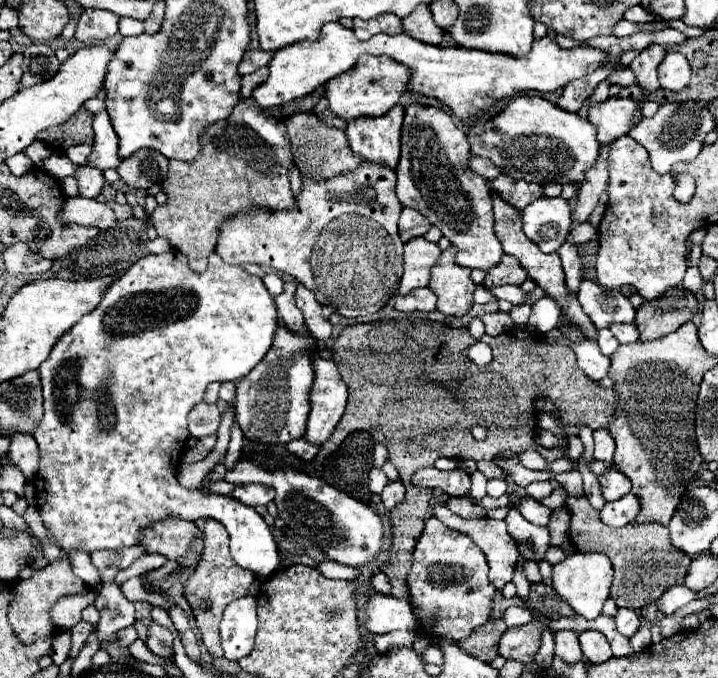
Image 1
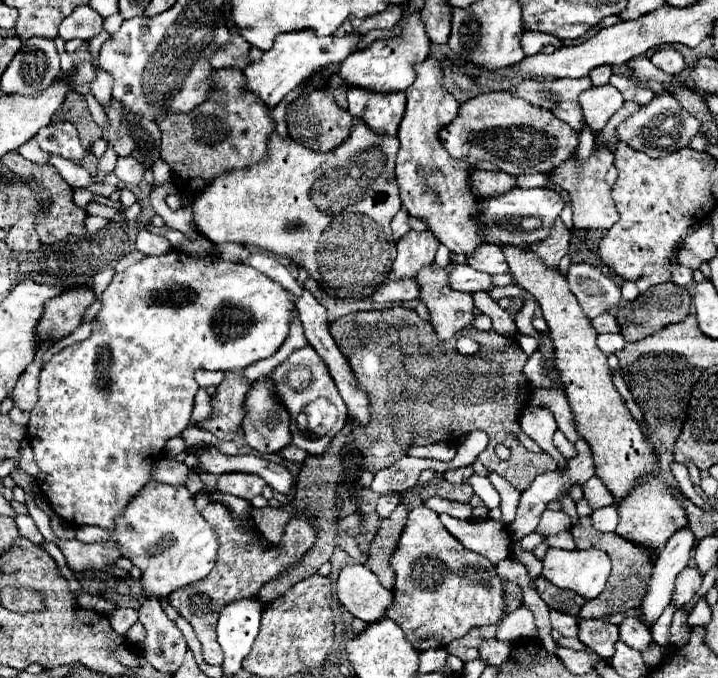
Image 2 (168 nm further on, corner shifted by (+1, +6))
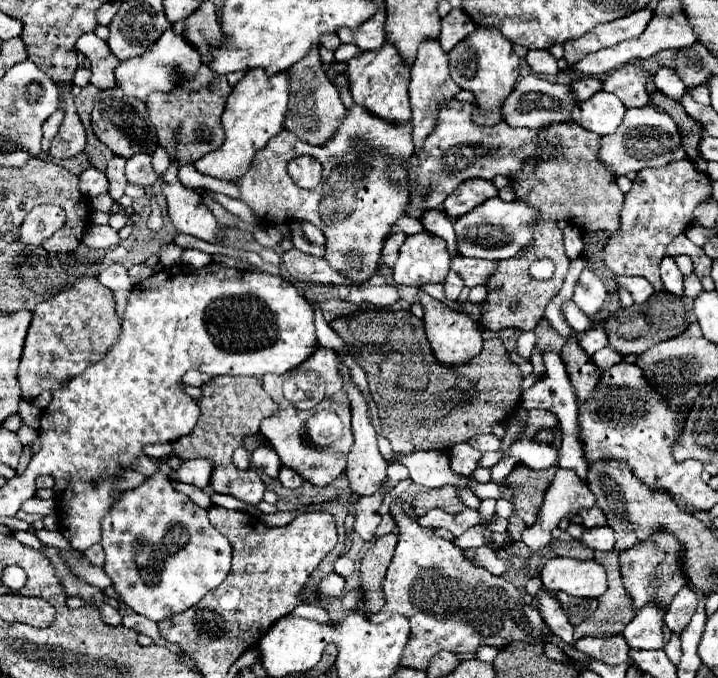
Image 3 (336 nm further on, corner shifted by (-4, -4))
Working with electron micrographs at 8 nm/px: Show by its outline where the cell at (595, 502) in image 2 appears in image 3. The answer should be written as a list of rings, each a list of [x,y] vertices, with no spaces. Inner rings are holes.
[[[598,506],[580,510],[580,516],[582,516],[584,528],[594,528],[594,526],[604,526],[606,524],[606,514],[602,514],[602,510]]]

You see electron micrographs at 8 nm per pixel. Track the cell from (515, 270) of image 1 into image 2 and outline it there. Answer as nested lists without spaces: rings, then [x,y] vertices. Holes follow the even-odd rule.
[[[481,244],[471,254],[467,254],[467,264],[479,272],[487,274],[505,274],[509,272],[509,264],[501,252],[501,248],[493,248],[493,244]]]

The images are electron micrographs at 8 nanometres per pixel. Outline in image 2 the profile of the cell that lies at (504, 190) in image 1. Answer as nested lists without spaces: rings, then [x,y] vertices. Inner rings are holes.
[[[473,170],[469,176],[469,184],[471,184],[471,192],[477,198],[485,198],[485,196],[495,196],[501,192],[509,192],[513,186],[513,176],[505,174],[505,172],[485,172],[485,170]]]

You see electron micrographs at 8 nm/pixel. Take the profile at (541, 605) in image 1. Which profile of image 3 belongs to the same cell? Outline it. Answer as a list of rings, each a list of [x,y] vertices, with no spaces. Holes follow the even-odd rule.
[[[558,592],[556,598],[558,598],[562,610],[566,612],[568,620],[574,626],[578,626],[586,618],[590,618],[598,606],[598,600],[594,600],[594,598],[576,598],[576,596],[568,596],[564,592]]]

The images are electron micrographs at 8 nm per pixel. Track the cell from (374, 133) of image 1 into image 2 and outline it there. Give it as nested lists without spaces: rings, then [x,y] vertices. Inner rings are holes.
[[[347,86],[349,112],[355,118],[365,120],[373,132],[397,134],[399,122],[405,112],[405,92],[381,94],[381,92],[363,92],[357,86]]]

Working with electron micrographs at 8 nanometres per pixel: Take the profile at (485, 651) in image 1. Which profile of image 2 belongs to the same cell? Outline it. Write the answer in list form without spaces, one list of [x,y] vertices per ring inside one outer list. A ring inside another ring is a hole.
[[[473,630],[473,632],[469,632],[469,636],[463,636],[461,640],[453,640],[453,644],[447,644],[445,650],[447,650],[447,654],[461,658],[463,662],[469,662],[469,660],[477,658],[477,648],[481,642],[483,642],[483,638],[481,638],[479,630]]]

